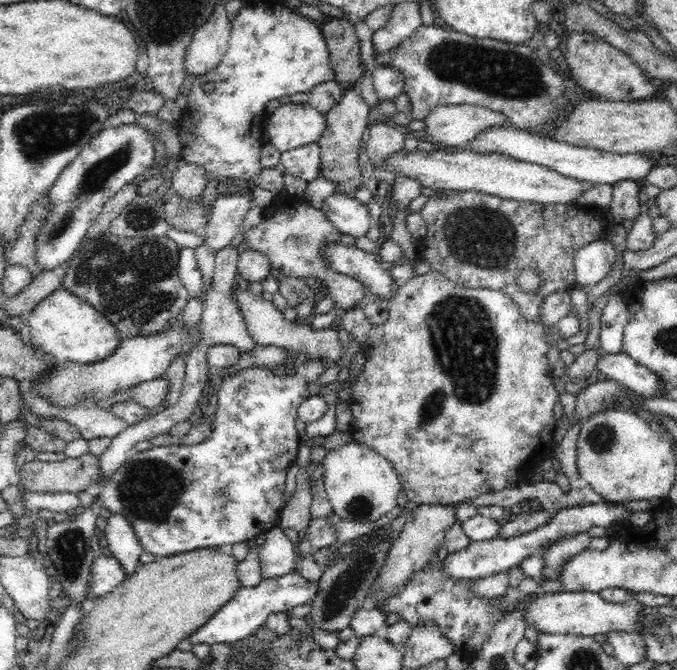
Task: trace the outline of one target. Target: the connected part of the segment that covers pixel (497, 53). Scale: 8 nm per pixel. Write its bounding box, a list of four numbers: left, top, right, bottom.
[374,24,570,133]

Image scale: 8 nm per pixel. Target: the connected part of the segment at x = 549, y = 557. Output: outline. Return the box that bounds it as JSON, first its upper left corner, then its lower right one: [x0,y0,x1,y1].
[542,532,592,579]

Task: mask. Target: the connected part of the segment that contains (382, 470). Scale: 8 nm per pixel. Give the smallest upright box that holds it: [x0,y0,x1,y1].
[321,440,401,523]

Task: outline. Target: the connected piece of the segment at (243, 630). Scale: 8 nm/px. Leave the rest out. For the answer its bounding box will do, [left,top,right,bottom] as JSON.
[188,571,318,644]

